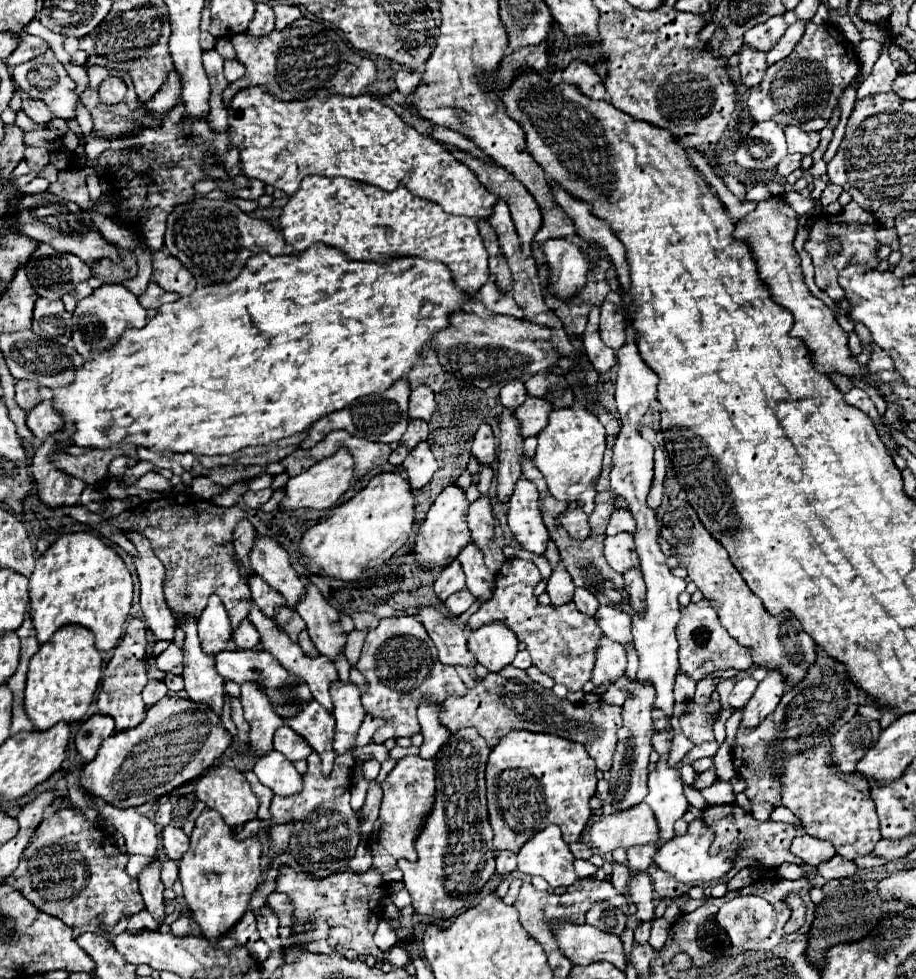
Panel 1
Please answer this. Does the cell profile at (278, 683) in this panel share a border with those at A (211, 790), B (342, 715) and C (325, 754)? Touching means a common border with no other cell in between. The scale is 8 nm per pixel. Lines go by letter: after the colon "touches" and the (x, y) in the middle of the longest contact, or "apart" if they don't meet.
A: apart
B: apart
C: touches (299, 710)

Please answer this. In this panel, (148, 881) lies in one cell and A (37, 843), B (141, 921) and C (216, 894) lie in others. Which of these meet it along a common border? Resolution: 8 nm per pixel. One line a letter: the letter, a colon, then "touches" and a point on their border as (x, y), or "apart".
A: touches (140, 893)
B: touches (152, 916)
C: apart

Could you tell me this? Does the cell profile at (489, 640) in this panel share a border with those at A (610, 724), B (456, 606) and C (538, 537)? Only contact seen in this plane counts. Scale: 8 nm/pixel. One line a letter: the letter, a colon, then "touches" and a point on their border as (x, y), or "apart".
A: touches (501, 670)
B: apart
C: apart

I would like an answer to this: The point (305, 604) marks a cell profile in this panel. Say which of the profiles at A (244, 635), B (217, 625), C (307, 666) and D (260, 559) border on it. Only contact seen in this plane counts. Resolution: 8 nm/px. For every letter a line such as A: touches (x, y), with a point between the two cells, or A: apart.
A: apart
B: apart
C: touches (326, 657)
D: touches (302, 597)

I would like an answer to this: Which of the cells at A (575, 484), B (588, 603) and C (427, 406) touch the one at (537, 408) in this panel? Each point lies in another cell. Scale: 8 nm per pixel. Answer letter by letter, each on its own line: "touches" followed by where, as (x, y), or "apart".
A: touches (546, 423)
B: apart
C: apart

